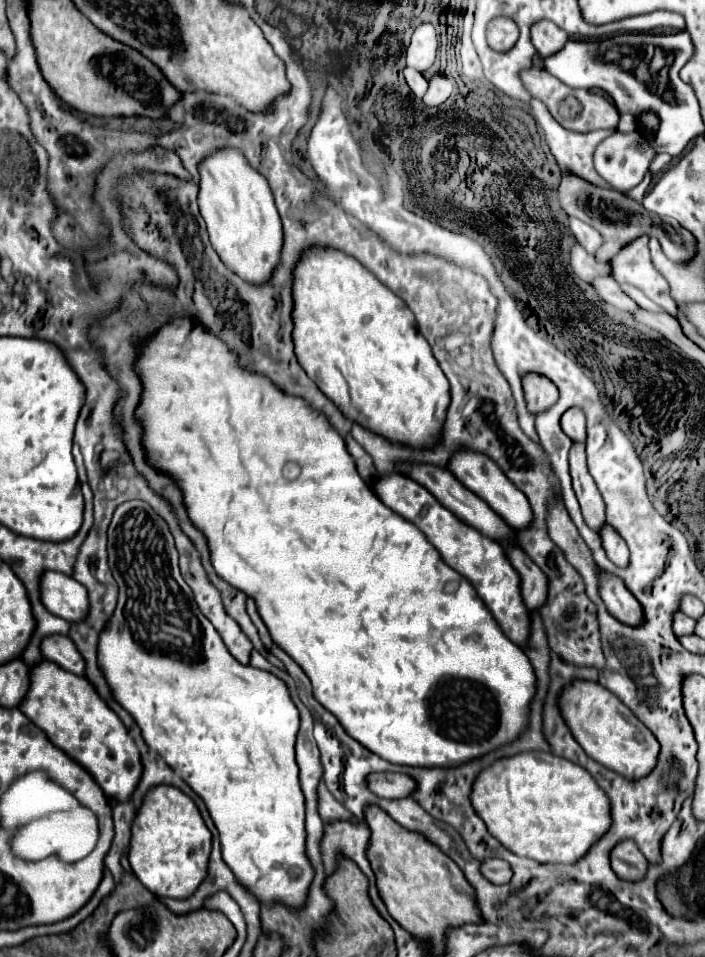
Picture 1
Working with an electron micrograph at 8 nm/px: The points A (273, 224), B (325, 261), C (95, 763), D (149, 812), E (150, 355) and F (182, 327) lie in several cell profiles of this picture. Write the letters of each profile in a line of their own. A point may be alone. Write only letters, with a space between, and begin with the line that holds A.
A
B
C
D
E F

